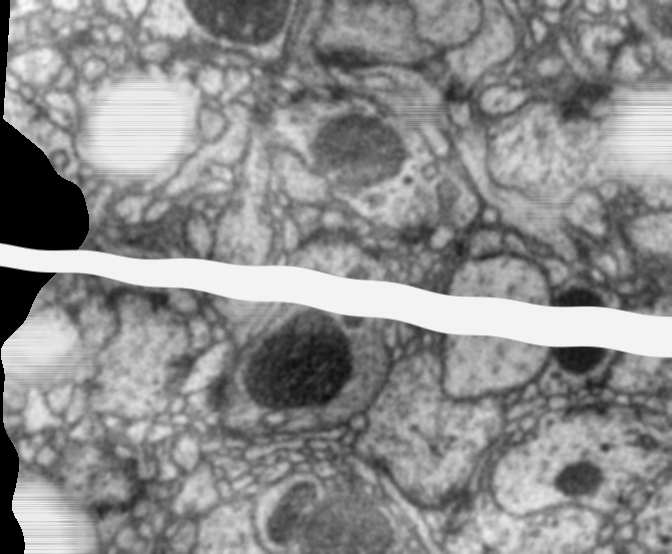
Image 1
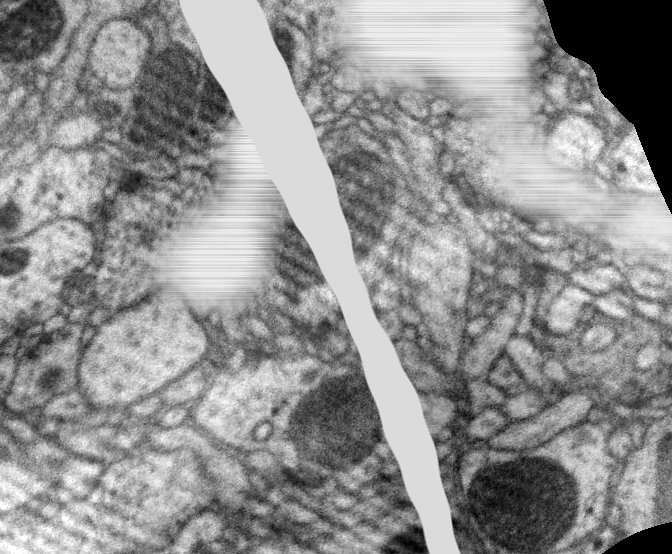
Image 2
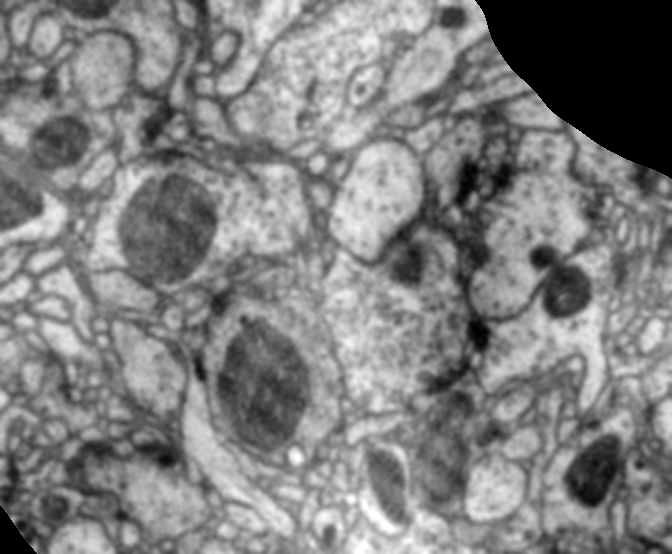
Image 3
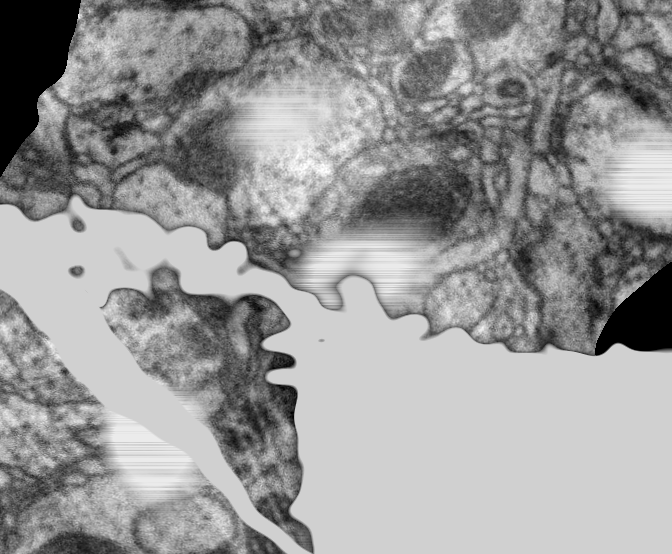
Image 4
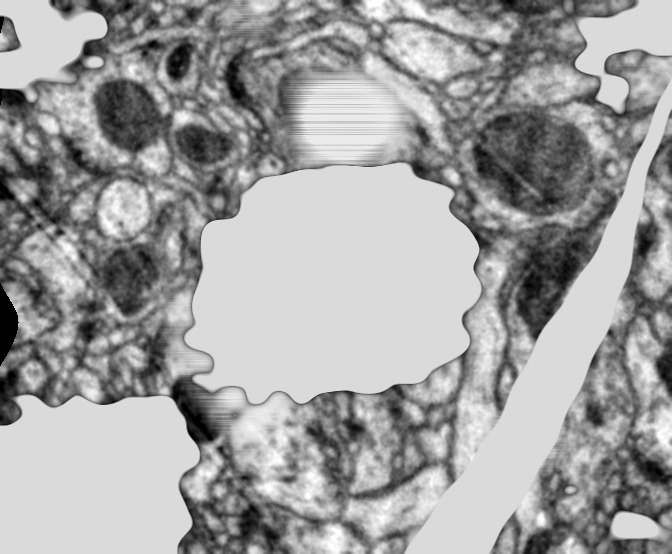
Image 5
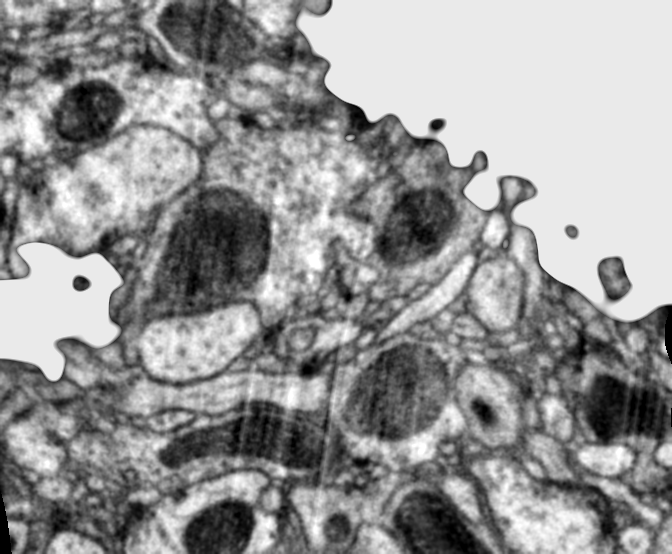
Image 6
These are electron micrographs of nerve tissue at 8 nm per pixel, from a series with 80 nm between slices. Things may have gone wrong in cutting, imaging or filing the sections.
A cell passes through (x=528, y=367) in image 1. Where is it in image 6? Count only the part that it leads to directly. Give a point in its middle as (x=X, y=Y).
(x=190, y=350)

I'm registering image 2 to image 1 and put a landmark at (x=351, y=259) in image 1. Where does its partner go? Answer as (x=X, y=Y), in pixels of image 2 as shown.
(x=302, y=313)

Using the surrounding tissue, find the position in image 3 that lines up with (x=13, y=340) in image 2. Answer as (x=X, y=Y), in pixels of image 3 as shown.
(x=497, y=172)

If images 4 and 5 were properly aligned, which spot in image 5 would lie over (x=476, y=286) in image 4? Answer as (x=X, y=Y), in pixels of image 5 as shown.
(x=402, y=43)

